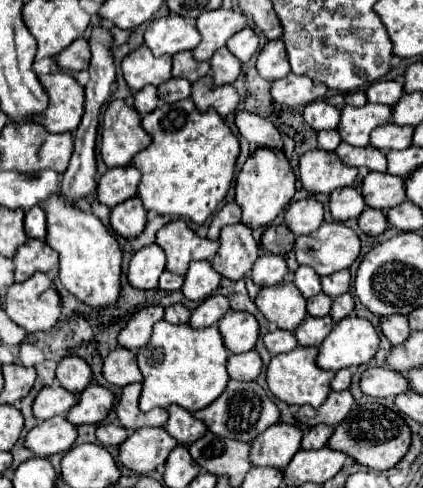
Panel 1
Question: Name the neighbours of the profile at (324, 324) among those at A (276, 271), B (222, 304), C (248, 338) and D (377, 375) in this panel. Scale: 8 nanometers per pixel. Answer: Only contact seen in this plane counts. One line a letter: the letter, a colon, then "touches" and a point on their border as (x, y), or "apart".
A: apart
B: apart
C: apart
D: apart

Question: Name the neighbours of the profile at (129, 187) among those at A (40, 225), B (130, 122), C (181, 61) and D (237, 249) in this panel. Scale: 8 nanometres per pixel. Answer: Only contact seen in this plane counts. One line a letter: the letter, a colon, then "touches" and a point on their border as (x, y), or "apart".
A: apart
B: touches (120, 165)
C: apart
D: apart

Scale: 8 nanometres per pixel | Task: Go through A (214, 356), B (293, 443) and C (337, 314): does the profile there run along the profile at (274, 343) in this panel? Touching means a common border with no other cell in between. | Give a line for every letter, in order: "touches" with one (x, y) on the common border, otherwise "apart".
A: apart
B: apart
C: apart

